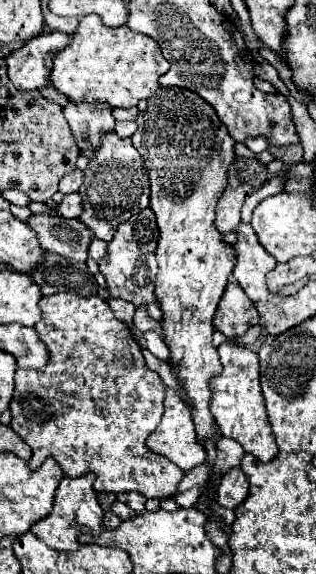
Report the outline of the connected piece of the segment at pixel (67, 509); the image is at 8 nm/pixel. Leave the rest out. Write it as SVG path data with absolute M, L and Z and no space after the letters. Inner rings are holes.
M87 473L87 475L81 475L77 479L63 477L59 487L57 487L57 493L55 493L51 513L47 517L39 519L31 527L31 533L35 533L51 549L57 549L57 551L77 551L81 547L79 541L77 541L77 537L80 534L93 533L93 535L99 535L104 532L104 511L101 509L99 501L97 501L95 491L93 491L95 479L97 479L95 473Z

